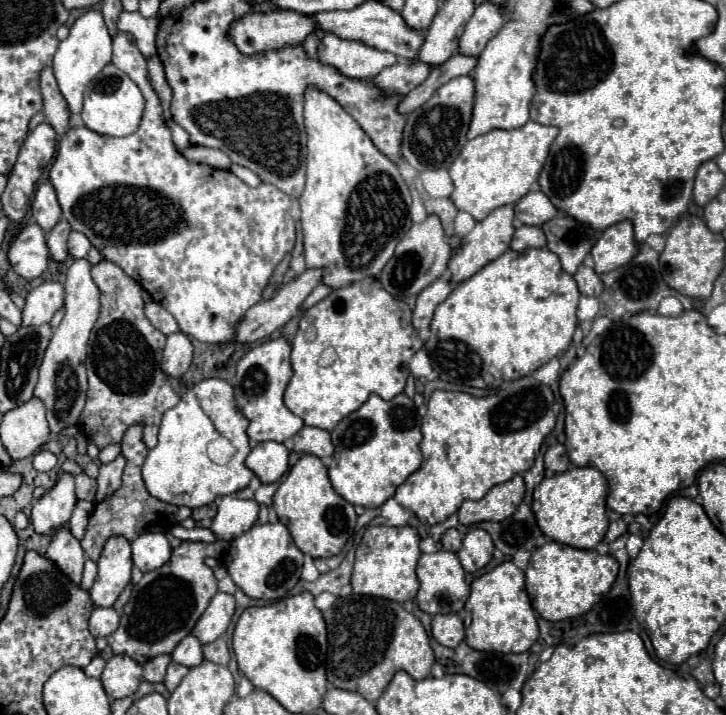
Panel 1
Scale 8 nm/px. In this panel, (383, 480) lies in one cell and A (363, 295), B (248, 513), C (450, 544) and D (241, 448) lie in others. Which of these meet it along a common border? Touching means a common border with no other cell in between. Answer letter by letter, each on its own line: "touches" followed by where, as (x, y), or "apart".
A: touches (365, 401)
B: apart
C: apart
D: apart

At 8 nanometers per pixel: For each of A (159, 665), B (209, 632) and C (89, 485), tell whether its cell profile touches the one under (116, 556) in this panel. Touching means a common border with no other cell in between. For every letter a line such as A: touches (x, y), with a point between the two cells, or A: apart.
A: apart
B: apart
C: apart

